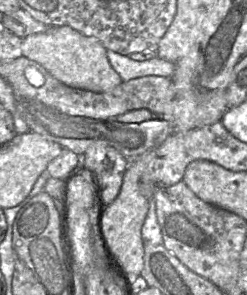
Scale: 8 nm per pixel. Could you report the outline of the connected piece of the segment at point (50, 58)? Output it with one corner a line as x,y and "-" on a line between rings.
69,26
49,27
45,32
35,33
22,40
22,56
37,62
55,79
72,87
96,93
107,92
117,87
123,80
111,67
107,58
107,49
94,37
87,37

